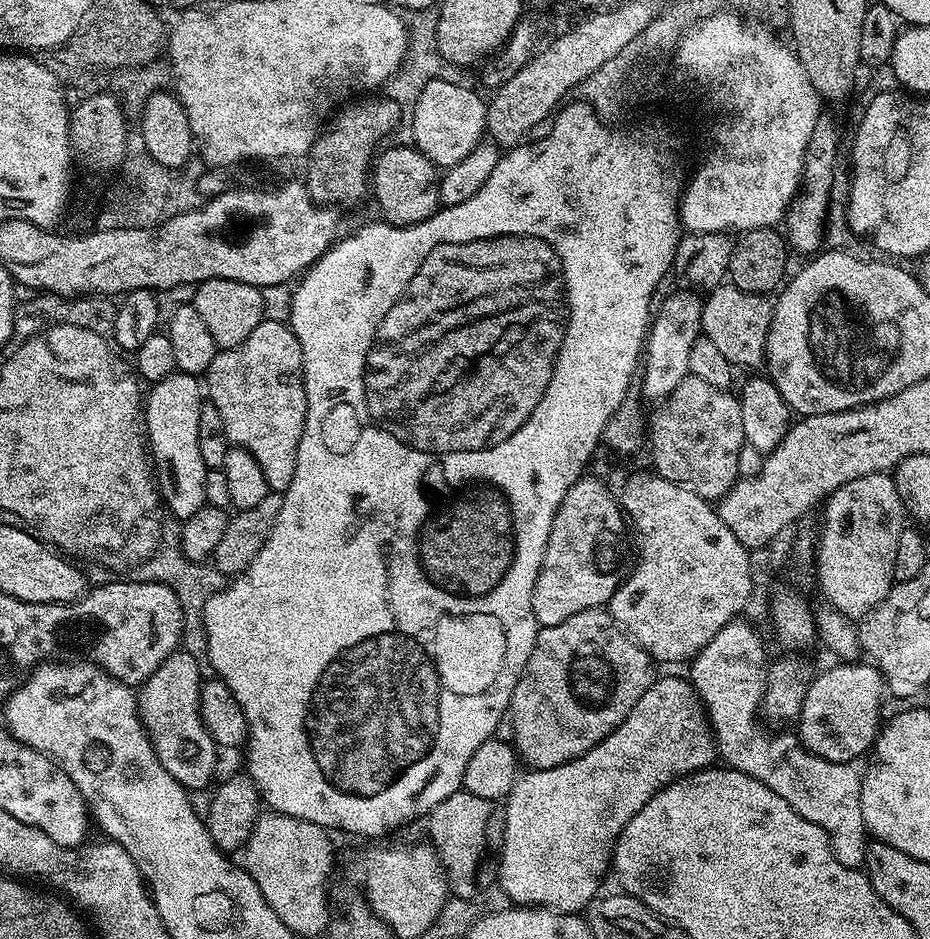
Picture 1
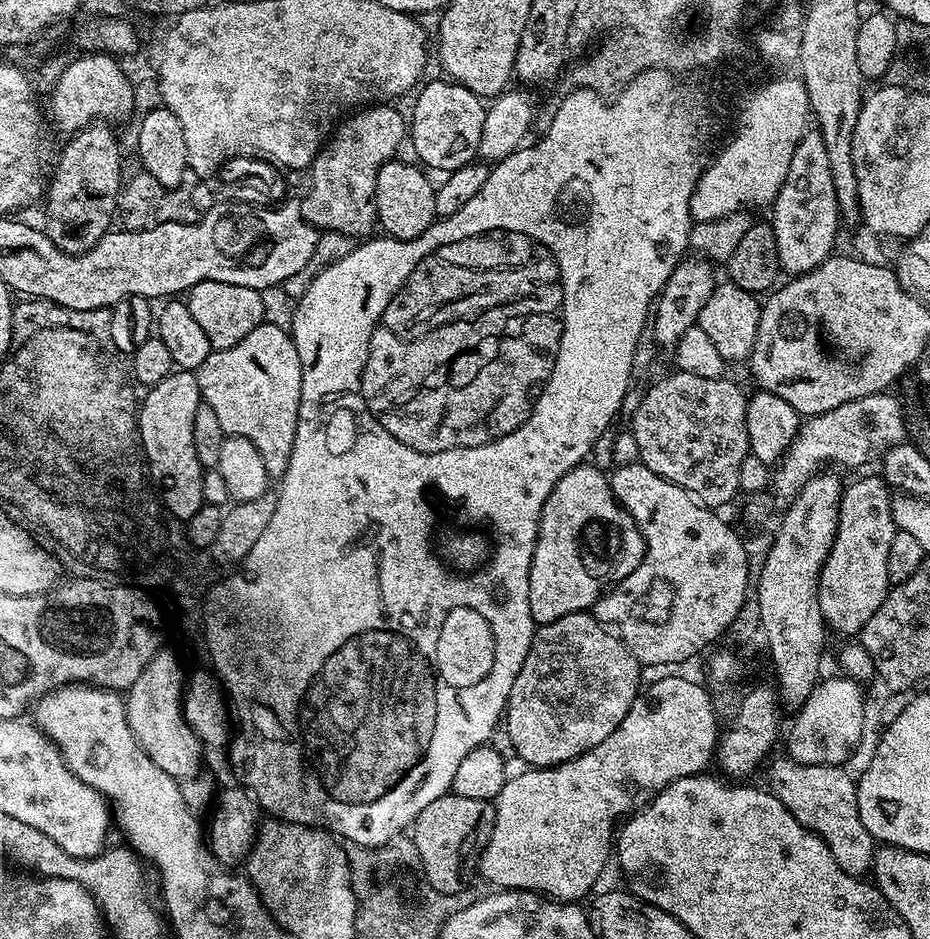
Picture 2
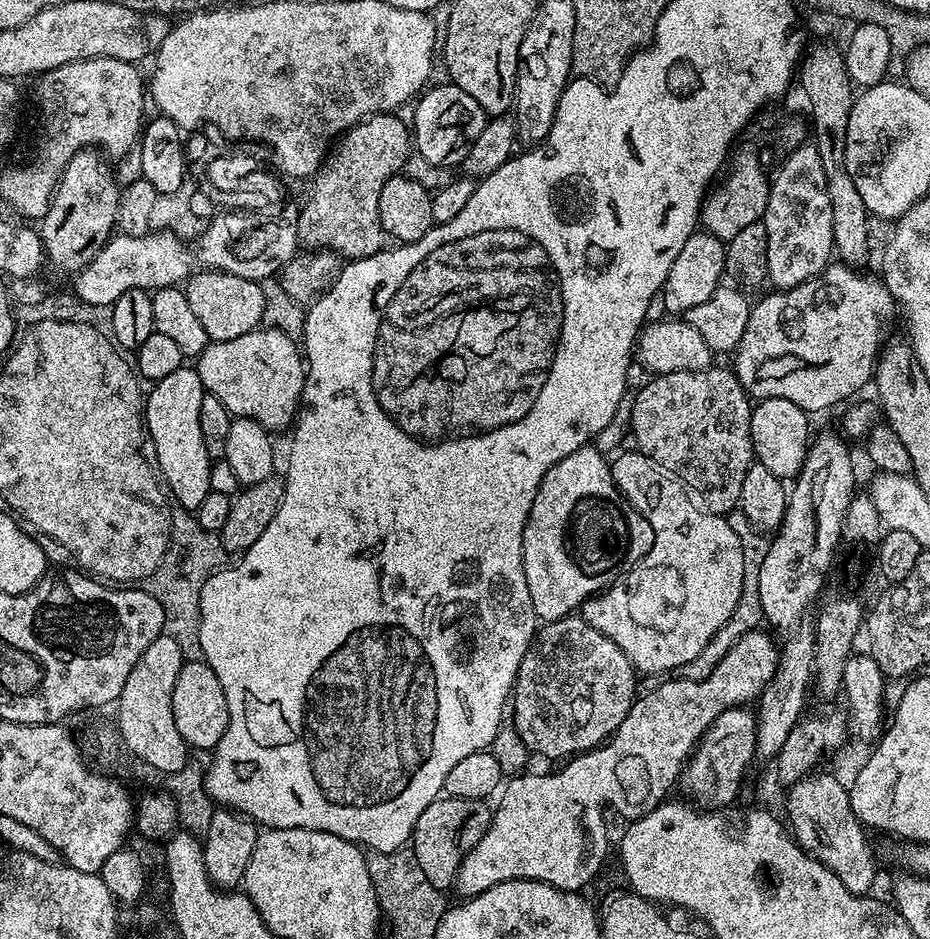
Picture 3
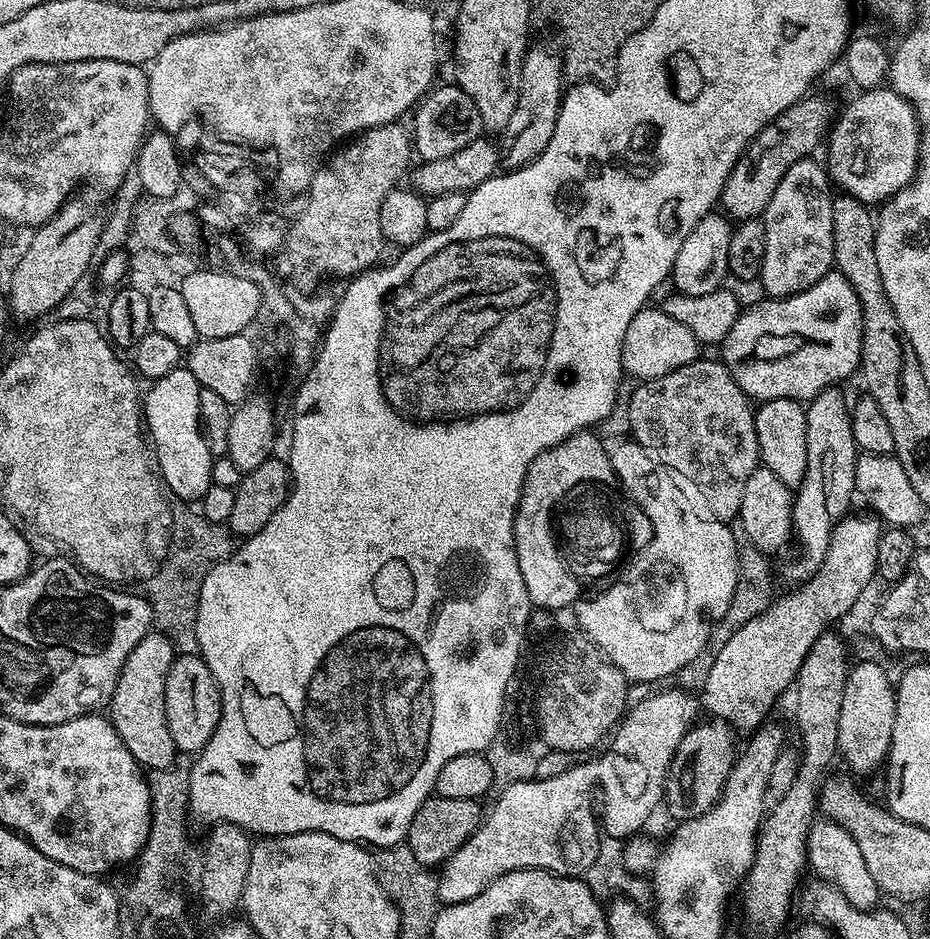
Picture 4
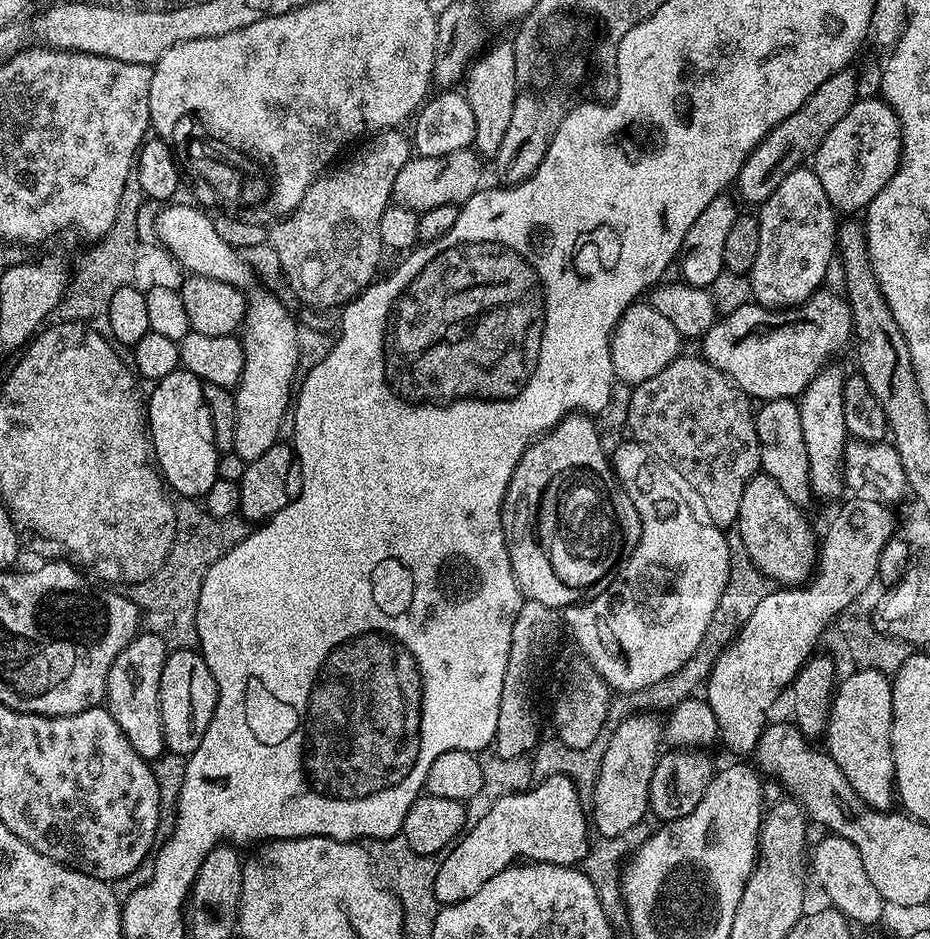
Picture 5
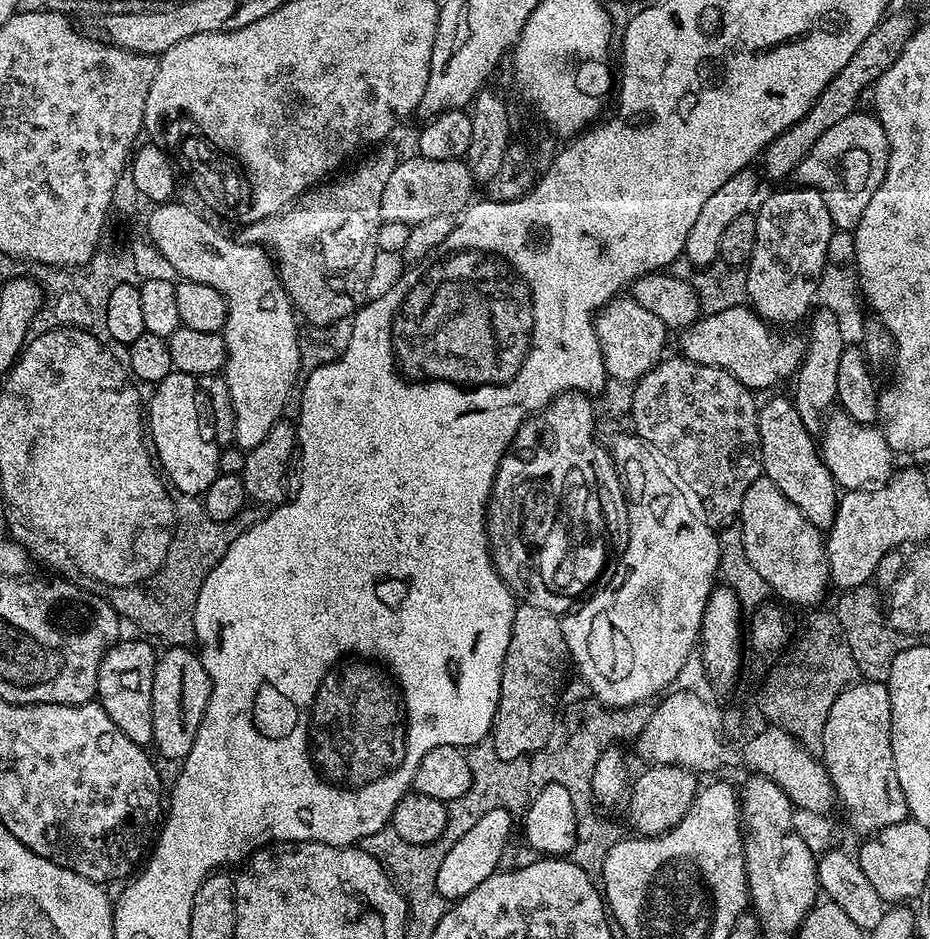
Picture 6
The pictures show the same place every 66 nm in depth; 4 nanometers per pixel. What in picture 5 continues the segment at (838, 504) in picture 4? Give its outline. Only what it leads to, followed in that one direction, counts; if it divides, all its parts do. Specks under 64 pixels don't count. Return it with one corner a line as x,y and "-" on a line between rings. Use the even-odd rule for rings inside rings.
836,362
829,363
817,374
806,386
806,390
798,397
800,406
800,417
802,418
802,438
806,438
806,454
810,458
810,478
812,482
813,497
824,500
832,500
840,491
845,491
844,483
844,446
848,443
850,437
846,430
846,417
842,411
842,390
846,372
836,365

